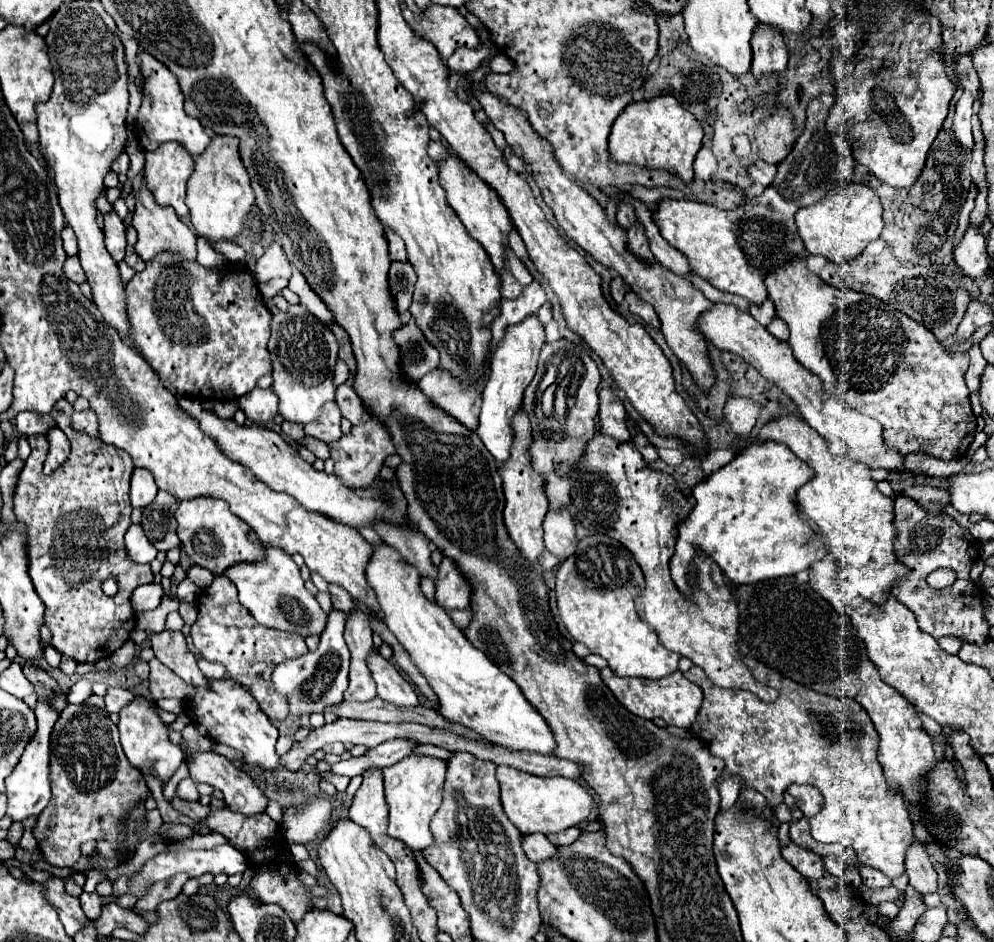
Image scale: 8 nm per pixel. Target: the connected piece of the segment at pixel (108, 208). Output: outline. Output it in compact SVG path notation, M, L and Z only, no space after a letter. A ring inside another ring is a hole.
M99 194L99 198L95 200L97 210L103 214L103 222L105 222L105 246L109 250L109 254L113 256L115 262L121 262L125 258L125 226L123 220L117 216L117 212L113 210L113 204L107 200L105 194Z

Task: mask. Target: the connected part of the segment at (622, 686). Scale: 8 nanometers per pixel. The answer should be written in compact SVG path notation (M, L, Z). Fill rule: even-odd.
M611 668L601 670L601 680L613 692L617 702L625 706L631 714L643 718L663 718L671 726L691 726L703 702L703 692L697 684L689 682L679 670L667 678L647 680L647 678L619 678Z

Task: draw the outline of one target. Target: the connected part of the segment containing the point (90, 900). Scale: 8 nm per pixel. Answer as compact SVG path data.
M83 892L79 900L81 900L81 906L83 906L83 912L85 912L85 916L87 916L89 920L97 920L97 918L99 918L99 914L101 914L103 896L101 896L101 894L97 894L97 892L93 892L93 894L87 894L87 892Z

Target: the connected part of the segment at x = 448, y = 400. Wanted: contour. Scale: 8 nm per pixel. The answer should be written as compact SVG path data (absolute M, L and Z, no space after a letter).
M431 370L419 380L421 392L439 408L449 412L453 418L463 422L469 430L477 426L477 406L481 390L463 390L461 382L445 370Z

